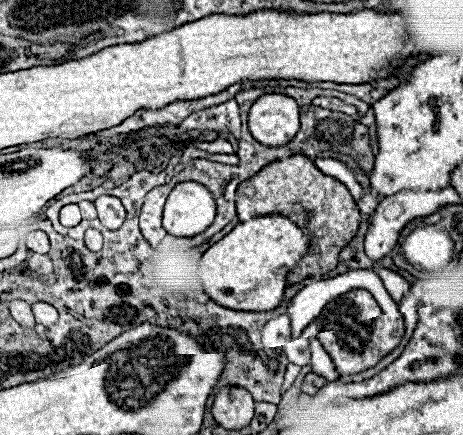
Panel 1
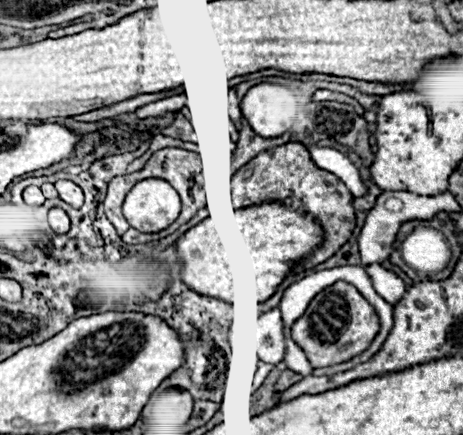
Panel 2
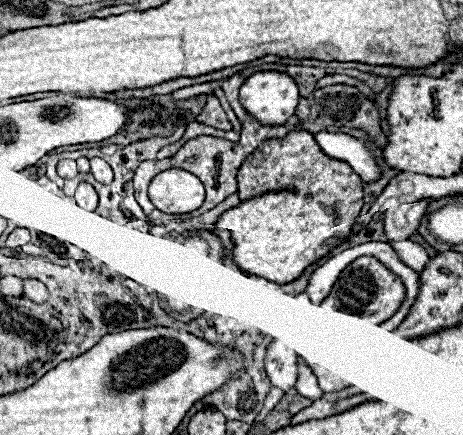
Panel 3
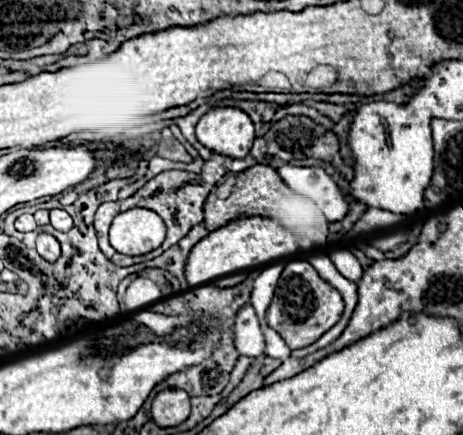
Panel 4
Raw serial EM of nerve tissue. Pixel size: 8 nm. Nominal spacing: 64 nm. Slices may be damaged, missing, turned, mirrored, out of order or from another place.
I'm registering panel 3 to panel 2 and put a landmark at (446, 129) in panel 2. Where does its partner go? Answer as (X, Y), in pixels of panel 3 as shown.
(454, 110)

